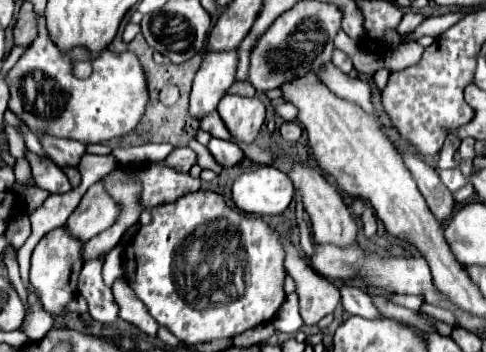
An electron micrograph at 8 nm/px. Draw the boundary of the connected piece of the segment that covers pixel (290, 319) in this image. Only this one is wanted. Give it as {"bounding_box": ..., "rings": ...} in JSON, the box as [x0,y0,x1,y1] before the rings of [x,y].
{"bounding_box":[272,293,302,333],"rings":[[[290,293],[284,301],[284,305],[280,307],[278,315],[272,319],[272,325],[276,331],[282,333],[298,333],[302,329],[302,317],[298,313],[298,297],[296,293]]]}

